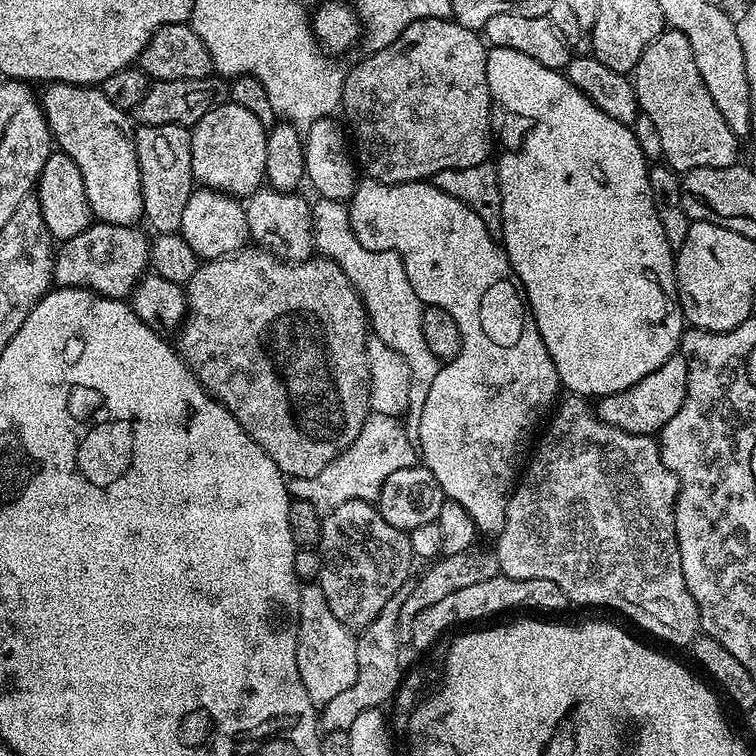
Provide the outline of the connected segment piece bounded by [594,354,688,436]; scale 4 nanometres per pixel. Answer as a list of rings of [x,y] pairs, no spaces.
[[[677,354],[670,357],[662,366],[658,366],[658,370],[646,374],[642,382],[634,382],[634,386],[626,390],[599,397],[594,411],[602,422],[610,426],[618,426],[618,430],[652,436],[659,433],[660,429],[666,426],[666,422],[670,422],[670,418],[678,414],[678,410],[682,410],[682,402],[686,398],[687,381],[686,358]]]

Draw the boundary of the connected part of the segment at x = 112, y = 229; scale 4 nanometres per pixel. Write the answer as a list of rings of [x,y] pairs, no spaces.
[[[94,222],[82,234],[63,241],[55,249],[52,261],[52,279],[61,288],[88,288],[92,292],[98,292],[102,296],[109,296],[115,300],[124,300],[131,297],[136,284],[146,275],[150,268],[148,250],[150,247],[149,237],[140,233],[141,229],[136,226],[114,226]]]

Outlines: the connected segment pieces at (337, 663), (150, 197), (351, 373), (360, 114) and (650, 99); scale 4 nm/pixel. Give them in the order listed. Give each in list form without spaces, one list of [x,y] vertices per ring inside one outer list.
[[[316,582],[305,583],[300,589],[296,657],[298,674],[302,674],[302,686],[306,686],[306,694],[310,694],[312,703],[317,706],[328,704],[338,698],[338,694],[350,690],[358,678],[358,650],[353,629],[334,618],[334,610],[330,610],[330,602],[326,602],[326,594],[322,594]]]
[[[140,124],[135,133],[144,220],[153,228],[153,233],[179,233],[182,226],[182,209],[186,207],[186,198],[190,198],[194,187],[190,162],[191,131],[182,124]]]
[[[245,246],[239,252],[223,256],[217,260],[205,260],[200,269],[190,278],[186,286],[188,298],[188,315],[184,317],[182,327],[179,329],[180,344],[178,351],[188,369],[200,380],[200,385],[208,391],[215,400],[242,426],[270,458],[274,458],[274,466],[283,472],[285,477],[297,480],[298,478],[314,478],[314,474],[322,474],[334,458],[343,454],[358,438],[362,426],[370,415],[368,399],[370,398],[370,366],[366,362],[366,346],[370,339],[370,321],[368,312],[364,309],[364,302],[356,292],[355,286],[346,278],[346,274],[336,265],[335,259],[319,254],[313,255],[306,260],[299,260],[289,264],[287,260],[279,260],[272,252],[259,246]]]
[[[426,18],[406,26],[406,30],[402,30],[402,34],[398,38],[394,38],[394,42],[390,42],[390,46],[368,54],[365,60],[358,61],[352,69],[349,67],[344,77],[344,89],[340,99],[340,108],[342,112],[348,115],[349,124],[346,124],[346,128],[354,141],[354,152],[358,157],[359,167],[363,171],[365,168],[368,171],[365,173],[371,179],[383,184],[409,184],[415,180],[431,181],[442,170],[458,170],[466,166],[478,166],[479,164],[489,163],[490,157],[494,152],[494,133],[492,131],[490,86],[486,82],[487,61],[488,48],[479,31],[457,24],[451,18],[446,20]]]
[[[665,30],[642,50],[642,58],[638,58],[630,79],[636,89],[636,100],[640,104],[643,115],[654,122],[658,130],[658,138],[662,142],[662,160],[673,172],[683,174],[695,168],[725,168],[737,163],[736,144],[738,138],[730,126],[726,126],[726,118],[718,114],[718,106],[714,106],[714,98],[710,98],[710,90],[706,90],[706,82],[702,82],[702,74],[698,74],[698,65],[694,63],[694,54],[690,50],[690,42],[681,32]]]

